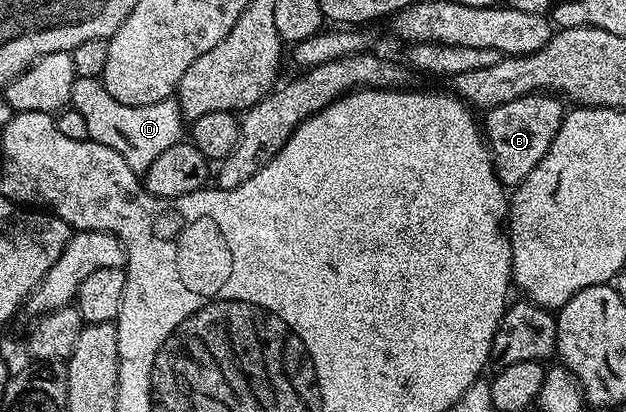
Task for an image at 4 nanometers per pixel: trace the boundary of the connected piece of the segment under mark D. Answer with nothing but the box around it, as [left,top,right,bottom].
[71,77,182,175]

